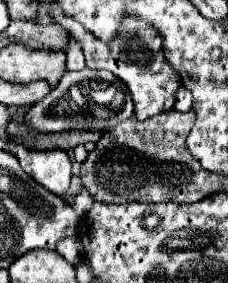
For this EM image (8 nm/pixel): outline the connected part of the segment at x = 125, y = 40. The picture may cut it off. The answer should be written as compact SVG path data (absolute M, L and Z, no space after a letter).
M128 21L120 29L120 35L116 37L116 41L112 43L102 43L96 37L76 37L76 41L82 45L86 55L86 65L90 69L94 71L108 69L128 85L134 101L136 119L144 121L172 105L176 91L180 89L180 79L174 73L174 69L170 69L170 65L162 55L162 39L148 23L140 25L134 21Z

